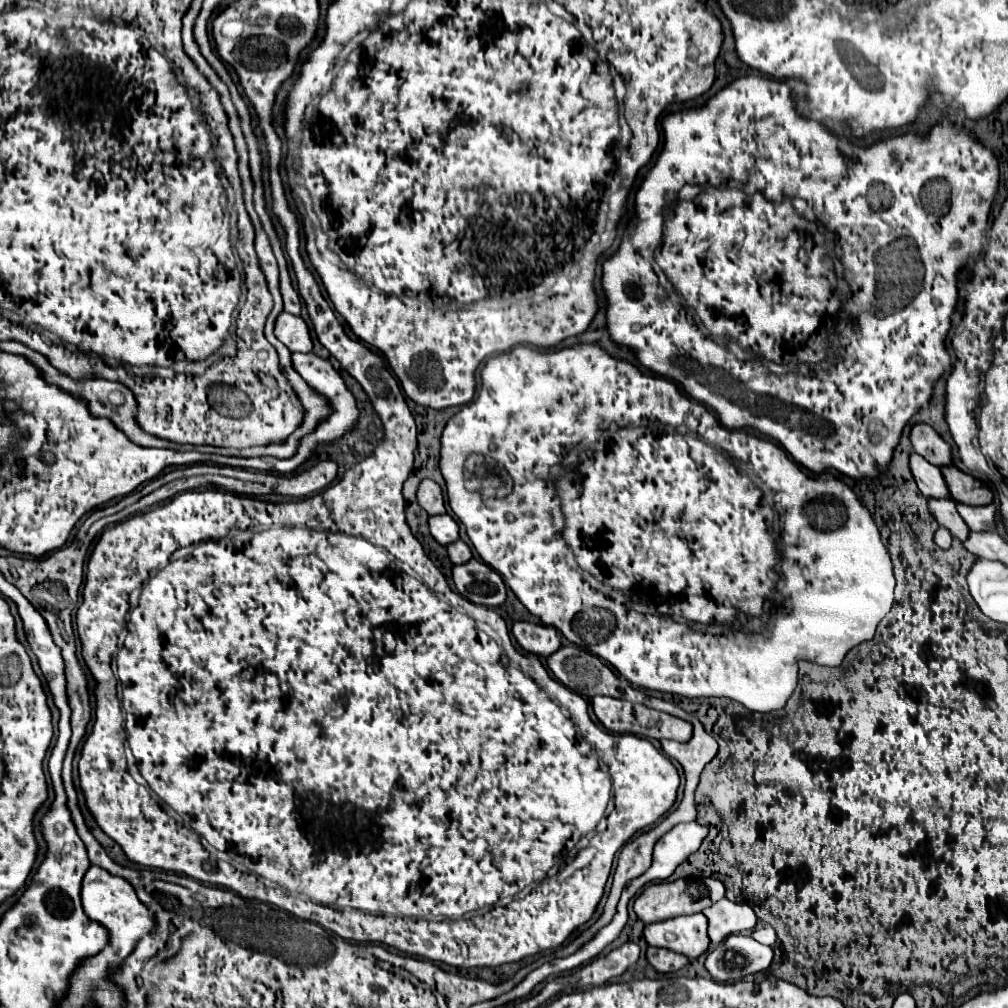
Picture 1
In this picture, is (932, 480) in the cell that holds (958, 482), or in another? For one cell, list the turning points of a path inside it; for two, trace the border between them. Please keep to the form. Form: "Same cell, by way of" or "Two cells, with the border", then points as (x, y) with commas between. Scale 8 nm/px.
Two cells, with the border (941, 468), (942, 475), (944, 476), (944, 479), (948, 484), (948, 489), (952, 494), (952, 500)

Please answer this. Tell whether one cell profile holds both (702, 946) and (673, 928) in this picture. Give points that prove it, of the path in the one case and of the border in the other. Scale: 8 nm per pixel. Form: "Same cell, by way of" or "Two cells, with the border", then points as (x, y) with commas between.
Same cell, by way of (692, 937)

